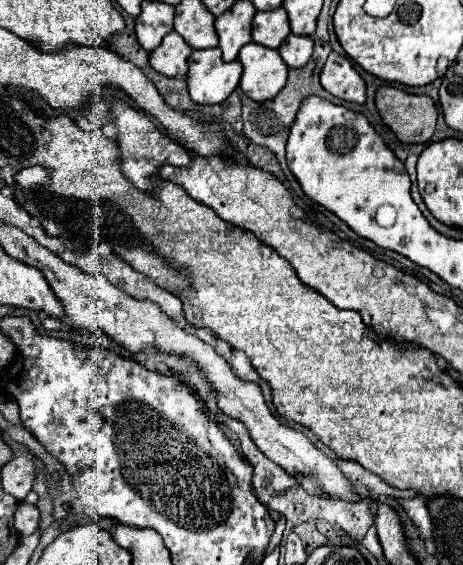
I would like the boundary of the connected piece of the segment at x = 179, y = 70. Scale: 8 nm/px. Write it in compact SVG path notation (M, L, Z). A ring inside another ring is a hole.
M168 33L160 47L150 53L150 65L166 77L184 77L188 73L188 57L192 47L176 33Z

